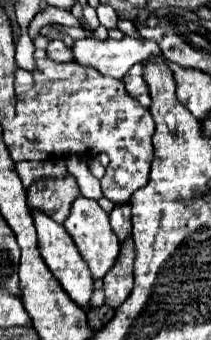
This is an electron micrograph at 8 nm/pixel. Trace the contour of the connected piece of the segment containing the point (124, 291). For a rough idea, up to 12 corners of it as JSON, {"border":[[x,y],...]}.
{"border":[[133,238],[121,242],[103,278],[105,304],[119,308],[133,288]]}

